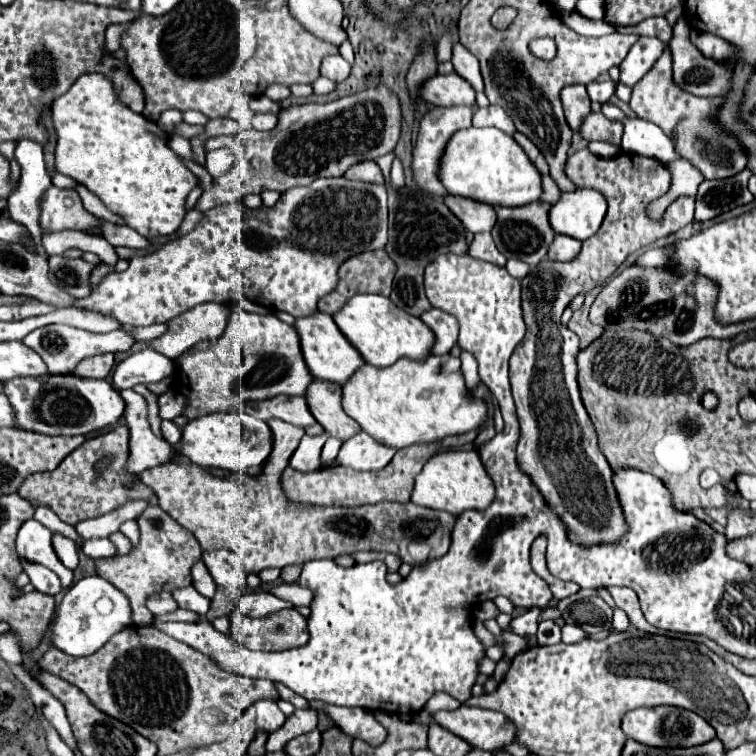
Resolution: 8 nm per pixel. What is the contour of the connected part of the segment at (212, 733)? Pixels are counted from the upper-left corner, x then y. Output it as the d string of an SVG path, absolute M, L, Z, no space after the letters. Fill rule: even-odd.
M128 626L128 630L114 634L96 654L90 654L88 658L72 658L50 648L34 666L78 686L100 712L132 726L138 734L154 742L158 746L158 754L176 754L176 750L188 750L188 746L202 748L222 742L230 736L230 730L234 731L234 722L236 730L242 726L240 718L250 718L252 705L242 714L242 708L236 708L232 700L232 692L234 686L238 686L240 676L220 670L208 656L170 638L154 626Z

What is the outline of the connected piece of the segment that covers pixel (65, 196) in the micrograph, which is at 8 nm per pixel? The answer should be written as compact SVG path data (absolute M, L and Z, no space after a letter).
M50 186L40 198L40 228L42 234L78 230L102 236L100 220L84 210L78 192L56 186Z

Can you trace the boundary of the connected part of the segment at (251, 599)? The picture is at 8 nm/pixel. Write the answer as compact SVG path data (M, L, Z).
M262 590L262 592L250 592L240 598L240 608L244 614L274 614L284 608L294 608L290 602L284 602L282 598L276 598L274 594Z

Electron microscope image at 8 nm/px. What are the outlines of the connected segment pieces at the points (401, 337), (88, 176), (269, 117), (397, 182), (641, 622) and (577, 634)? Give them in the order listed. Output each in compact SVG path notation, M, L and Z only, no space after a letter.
M356 294L332 318L344 338L360 352L362 360L378 368L390 366L402 356L424 360L430 356L430 348L434 344L432 330L424 326L420 318L406 314L402 308L392 304L390 298L380 294Z
M84 74L74 82L74 86L50 106L52 126L56 134L56 170L84 184L92 194L96 194L108 210L122 216L130 228L134 228L144 238L170 236L176 232L184 220L184 202L188 192L198 184L198 178L180 162L168 146L166 132L144 118L128 110L116 98L112 82L104 74Z
M254 114L252 118L252 126L256 130L272 130L276 126L276 116L274 114Z
M394 158L392 162L392 186L404 186L404 168L402 168L402 160Z
M608 588L608 592L610 592L610 596L614 598L616 606L622 608L622 610L628 614L632 626L636 626L636 628L640 628L640 630L644 630L644 632L656 634L656 628L646 622L644 614L642 614L642 610L640 610L640 604L638 604L638 596L636 596L636 592L634 592L632 588Z
M572 624L562 626L562 642L578 642L584 638L586 638L586 632L582 632L580 628L576 628Z

